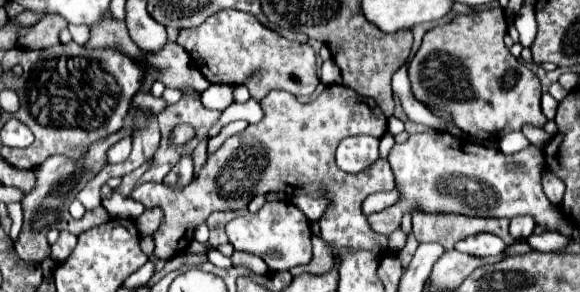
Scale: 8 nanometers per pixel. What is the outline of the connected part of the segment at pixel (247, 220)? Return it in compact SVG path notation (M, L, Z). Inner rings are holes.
M284 200L266 202L256 214L246 214L234 218L226 226L226 234L236 250L252 252L260 256L270 270L290 270L300 264L308 264L312 260L312 244L310 244L310 224L296 206L286 204Z

